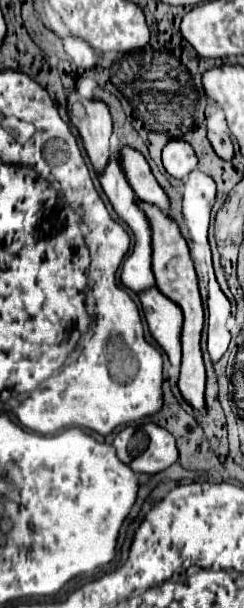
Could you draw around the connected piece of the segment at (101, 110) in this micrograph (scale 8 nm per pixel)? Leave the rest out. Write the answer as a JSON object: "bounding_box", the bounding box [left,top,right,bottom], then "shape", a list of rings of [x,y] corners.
{"bounding_box":[68,89,112,171],"shape":[[[70,89],[68,115],[84,139],[84,147],[94,169],[100,171],[110,157],[112,117],[108,105],[100,99],[86,99],[78,95],[78,89]]]}

